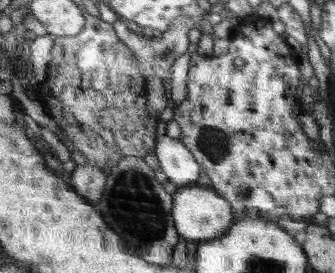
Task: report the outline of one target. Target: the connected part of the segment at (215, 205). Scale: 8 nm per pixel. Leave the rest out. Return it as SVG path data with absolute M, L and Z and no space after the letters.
M198 184L179 187L175 192L175 201L176 227L183 239L191 240L194 243L201 244L222 238L236 219L233 216L233 207L230 207L229 200L218 195L213 189Z

